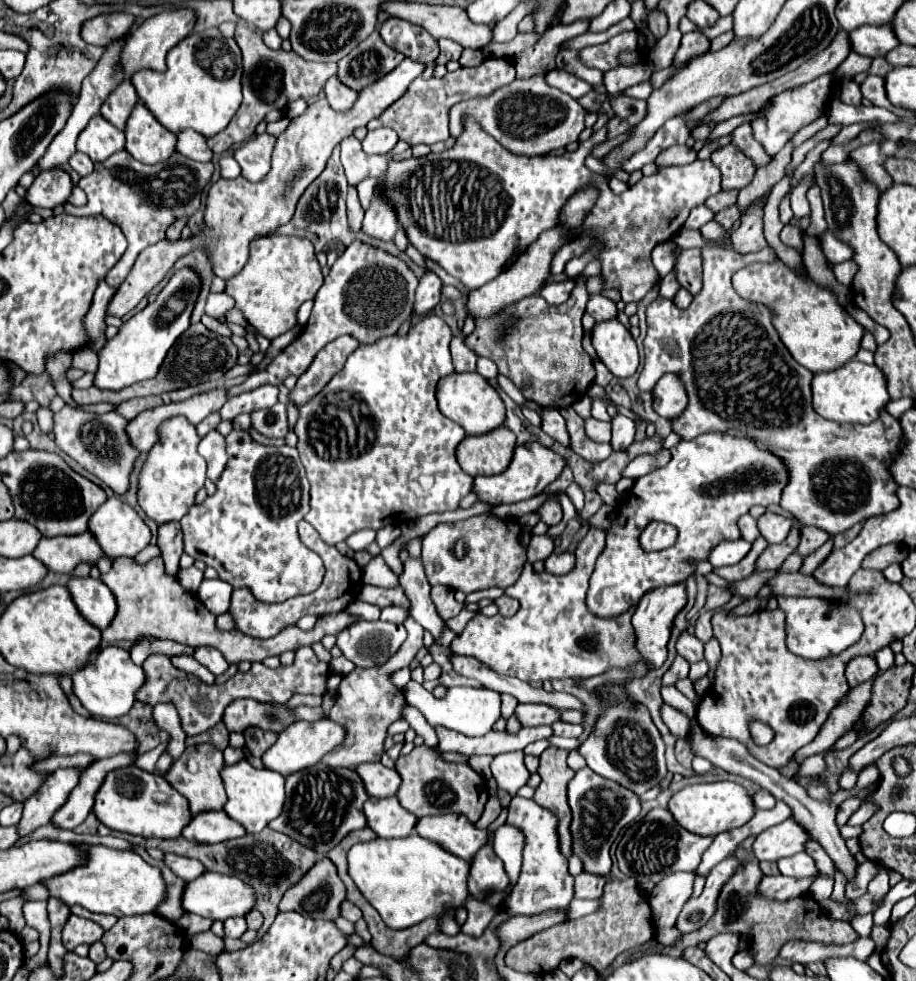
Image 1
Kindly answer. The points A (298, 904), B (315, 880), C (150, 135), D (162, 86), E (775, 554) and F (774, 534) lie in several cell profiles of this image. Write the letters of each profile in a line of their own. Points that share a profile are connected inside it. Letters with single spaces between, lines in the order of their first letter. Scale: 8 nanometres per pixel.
A B
C
D
E
F

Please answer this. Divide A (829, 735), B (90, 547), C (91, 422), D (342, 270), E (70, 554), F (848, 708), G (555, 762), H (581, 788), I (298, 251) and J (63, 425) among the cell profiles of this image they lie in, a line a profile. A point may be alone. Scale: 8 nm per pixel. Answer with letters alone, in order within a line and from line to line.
A F
B E
C J
D
G
H
I

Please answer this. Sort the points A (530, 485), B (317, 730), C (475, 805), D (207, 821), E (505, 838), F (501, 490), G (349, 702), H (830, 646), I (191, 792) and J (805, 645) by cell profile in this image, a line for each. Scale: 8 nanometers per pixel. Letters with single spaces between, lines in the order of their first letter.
A F
B
C
D
E
G
H J
I

